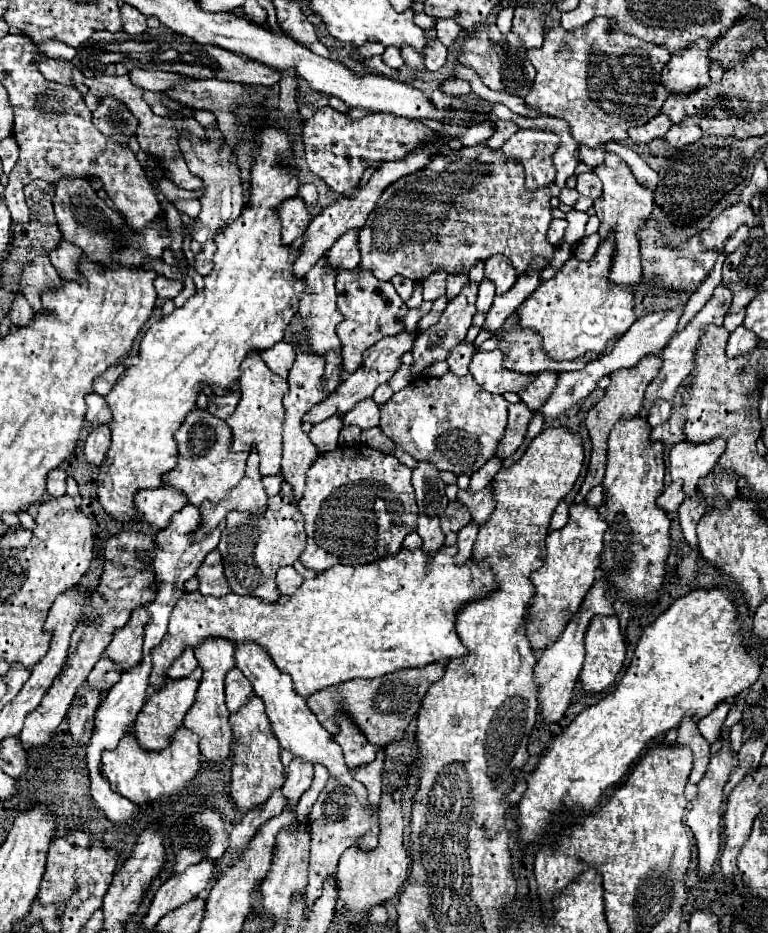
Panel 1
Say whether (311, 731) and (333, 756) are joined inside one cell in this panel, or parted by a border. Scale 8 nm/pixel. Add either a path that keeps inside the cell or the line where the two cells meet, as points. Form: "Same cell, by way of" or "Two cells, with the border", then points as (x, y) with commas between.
Same cell, by way of (315, 749)

